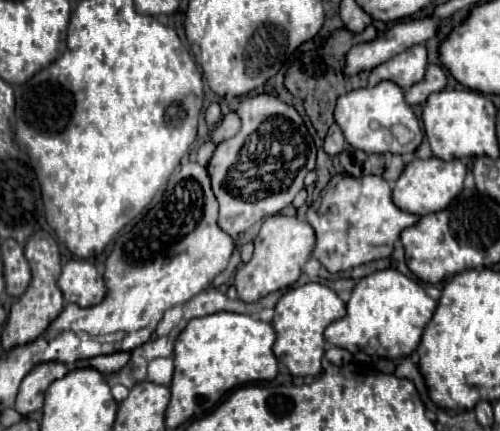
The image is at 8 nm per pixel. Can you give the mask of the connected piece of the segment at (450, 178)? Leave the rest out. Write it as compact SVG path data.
M437 157L415 159L405 167L403 175L395 183L393 203L399 209L415 213L419 217L441 211L451 203L451 199L455 199L455 195L459 195L459 191L463 191L465 173L467 173L467 167L459 159L453 159L453 161L441 161Z

